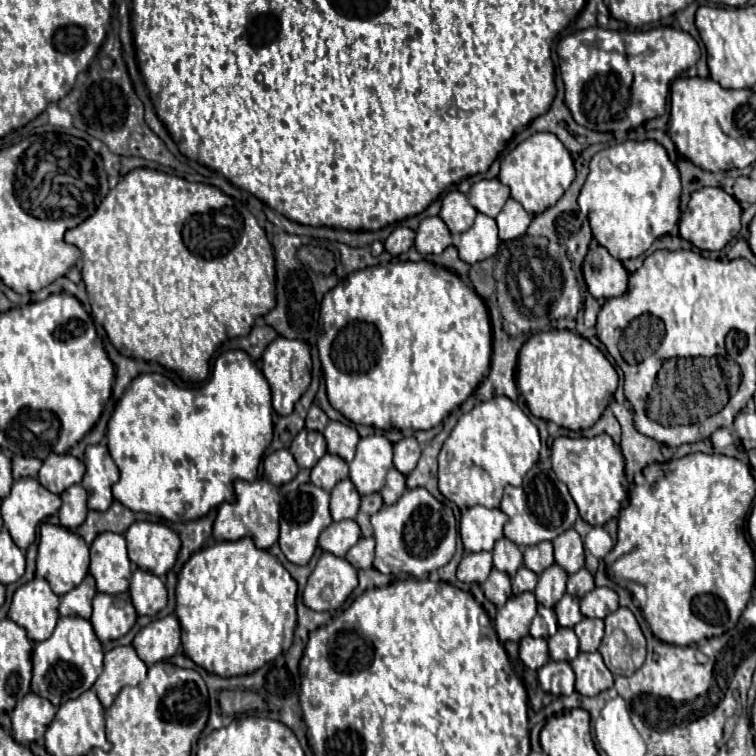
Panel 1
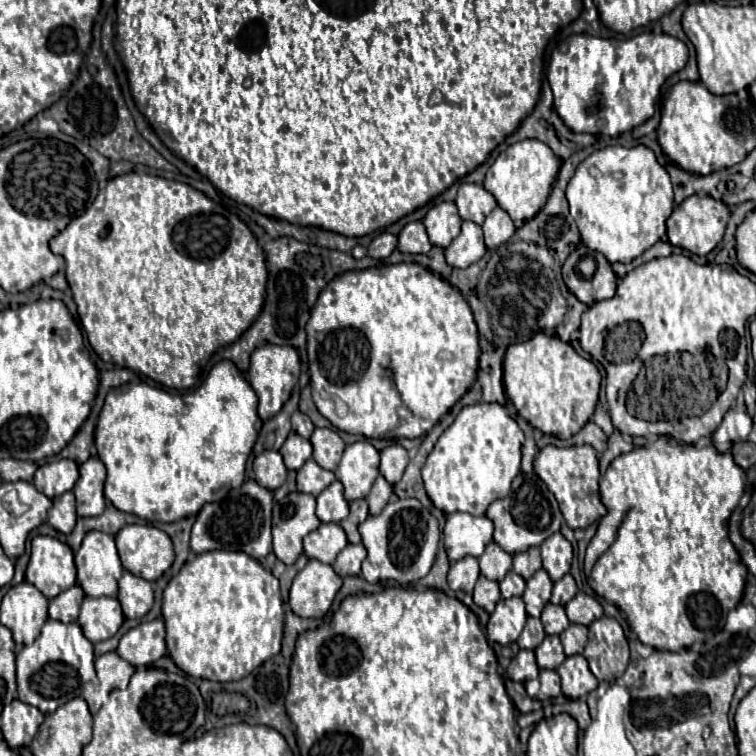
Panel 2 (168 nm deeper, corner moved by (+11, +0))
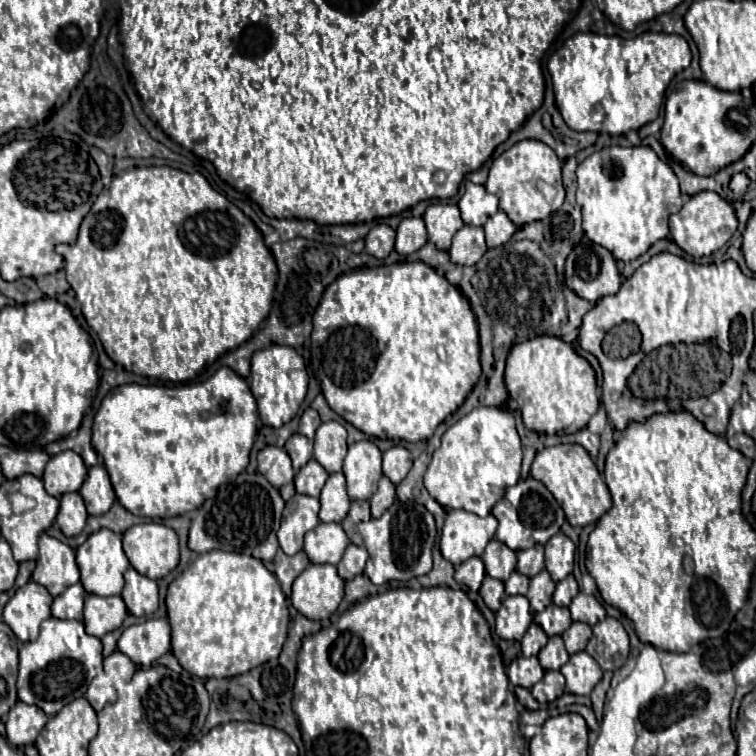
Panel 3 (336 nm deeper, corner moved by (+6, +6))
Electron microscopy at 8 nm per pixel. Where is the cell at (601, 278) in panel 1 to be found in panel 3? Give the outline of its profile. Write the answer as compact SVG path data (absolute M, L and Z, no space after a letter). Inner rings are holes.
M584 237L566 259L564 281L578 297L596 303L606 295L618 293L622 275L612 253Z

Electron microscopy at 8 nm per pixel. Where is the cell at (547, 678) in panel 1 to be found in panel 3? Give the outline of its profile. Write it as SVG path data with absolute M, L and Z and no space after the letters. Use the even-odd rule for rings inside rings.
M546 671L542 681L532 687L532 695L538 703L552 703L564 695L564 677L560 671Z

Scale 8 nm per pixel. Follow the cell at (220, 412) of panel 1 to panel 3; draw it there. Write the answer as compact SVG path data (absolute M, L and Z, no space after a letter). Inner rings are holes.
M222 367L210 379L206 379L202 383L186 383L186 385L174 385L174 387L130 383L130 385L122 385L122 387L112 389L104 397L100 409L98 409L96 417L94 417L92 449L102 457L104 467L108 469L112 485L114 485L114 491L116 491L116 499L124 509L128 509L130 513L134 513L138 517L152 517L152 519L160 517L160 519L164 519L164 517L184 515L188 511L194 511L194 509L202 507L202 503L206 499L210 499L210 497L214 497L218 493L218 487L222 483L226 483L232 477L236 477L238 473L242 473L248 467L248 457L250 457L250 449L252 449L252 443L254 443L254 437L256 437L256 429L258 429L258 411L256 411L256 401L254 401L252 393L250 393L248 383L238 373L234 373L230 367Z

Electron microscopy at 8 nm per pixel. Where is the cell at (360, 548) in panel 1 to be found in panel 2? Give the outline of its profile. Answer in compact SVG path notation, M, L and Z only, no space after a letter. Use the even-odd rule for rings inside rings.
M359 543L359 545L347 545L335 559L333 569L337 571L337 575L347 577L347 575L359 575L361 573L361 563L367 555L367 549Z

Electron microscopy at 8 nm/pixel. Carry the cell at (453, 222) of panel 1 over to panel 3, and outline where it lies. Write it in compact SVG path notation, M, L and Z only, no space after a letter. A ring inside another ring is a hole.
M444 203L428 205L422 219L424 219L426 229L428 229L428 241L434 243L442 251L446 251L450 247L454 233L464 225L458 207L444 205Z

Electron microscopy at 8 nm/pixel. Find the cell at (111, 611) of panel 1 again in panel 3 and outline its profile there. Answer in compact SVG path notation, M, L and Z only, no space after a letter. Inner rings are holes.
M88 595L84 605L84 627L86 633L94 637L104 637L106 633L118 629L128 615L122 597L100 597Z

